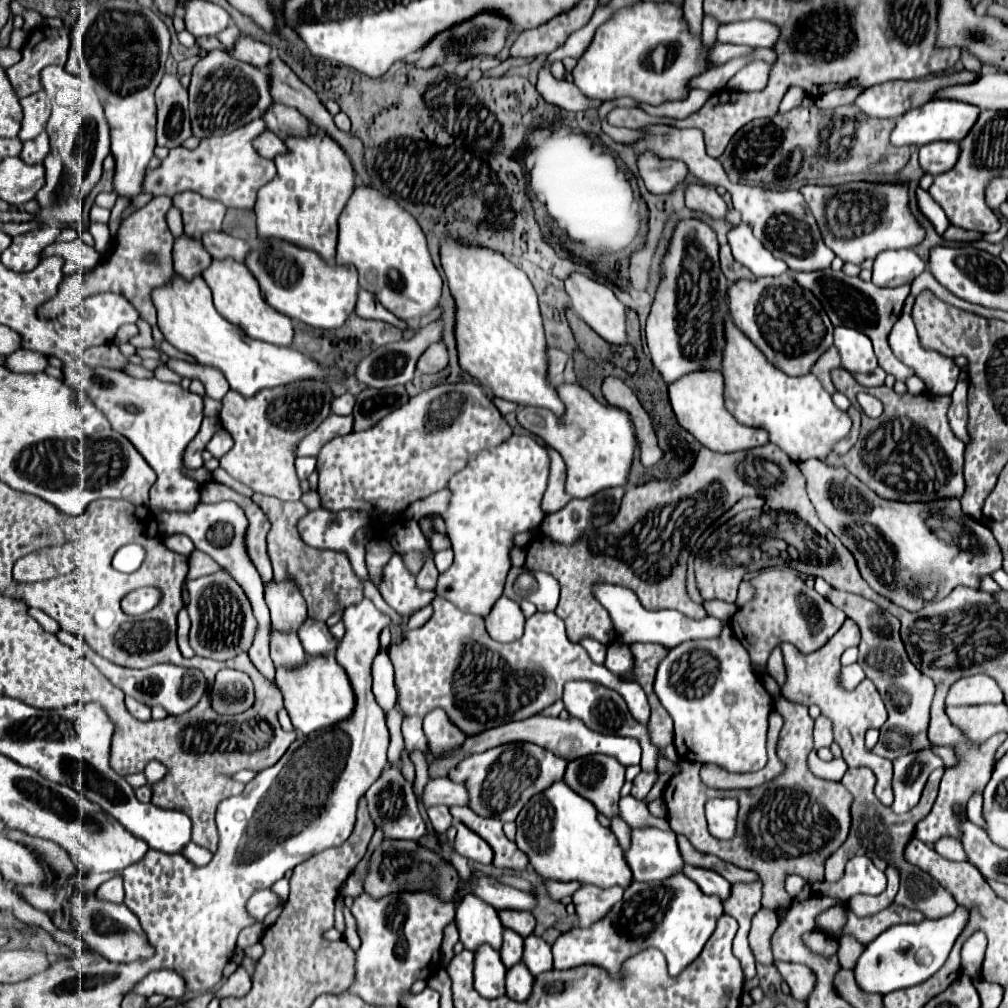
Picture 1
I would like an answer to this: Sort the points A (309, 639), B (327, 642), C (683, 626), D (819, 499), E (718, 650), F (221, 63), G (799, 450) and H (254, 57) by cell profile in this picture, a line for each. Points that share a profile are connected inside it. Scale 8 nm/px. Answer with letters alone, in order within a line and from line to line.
A B
C
D
E
F
G
H

